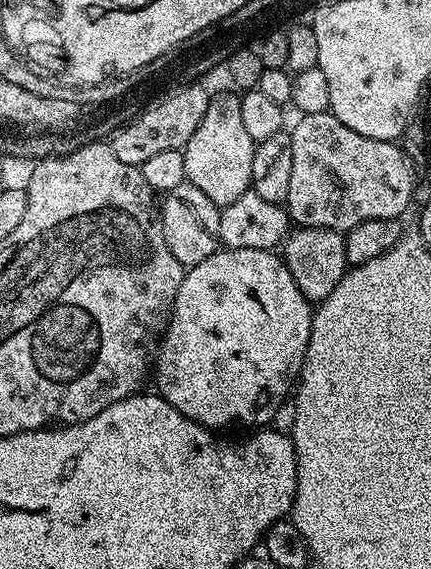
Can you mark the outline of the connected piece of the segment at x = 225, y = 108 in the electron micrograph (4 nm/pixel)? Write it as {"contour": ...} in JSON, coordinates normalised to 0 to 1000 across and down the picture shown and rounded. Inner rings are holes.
{"contour":[[[550,163],[490,170],[483,197],[464,211],[464,225],[445,232],[445,246],[422,264],[432,320],[473,337],[508,366],[557,351],[582,332],[587,267],[594,251],[566,227]]]}

